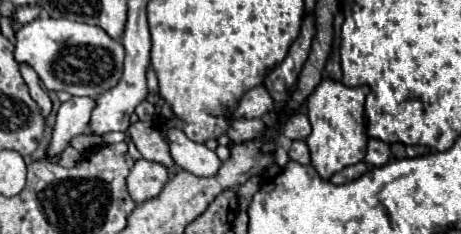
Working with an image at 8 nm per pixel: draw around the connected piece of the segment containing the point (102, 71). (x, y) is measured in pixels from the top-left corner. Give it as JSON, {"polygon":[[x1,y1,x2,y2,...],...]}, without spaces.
{"polygon":[[38,17,16,31,16,61,30,63,40,81,50,91,66,91,76,97,98,97,112,89,124,69,124,47,120,41,108,37,104,29,70,19]]}

